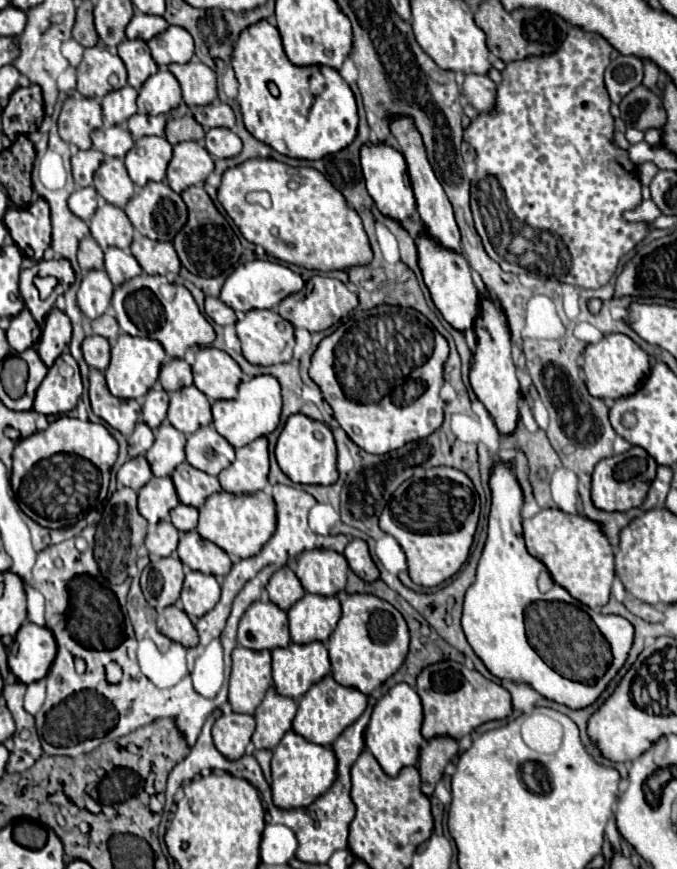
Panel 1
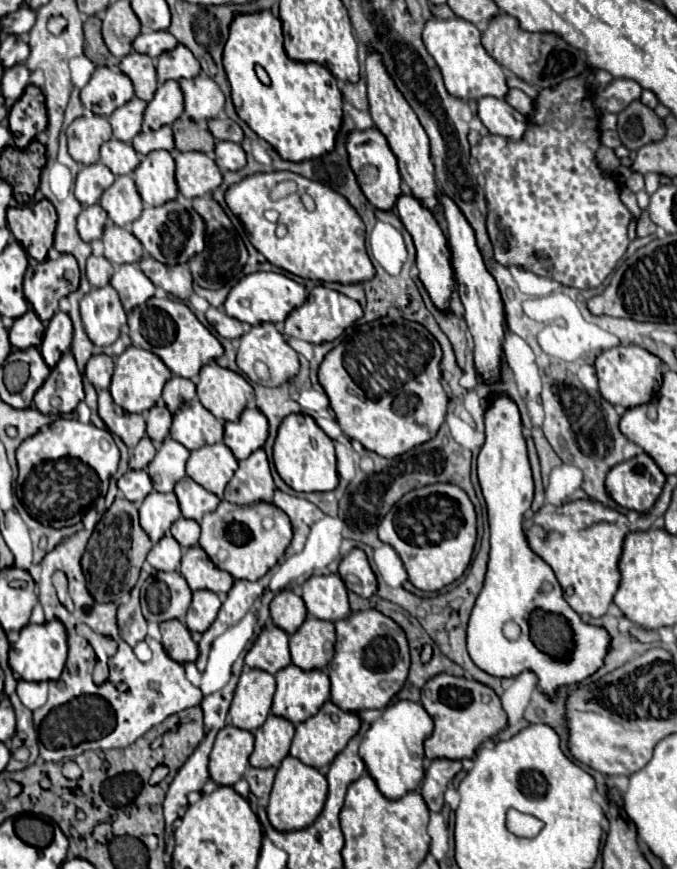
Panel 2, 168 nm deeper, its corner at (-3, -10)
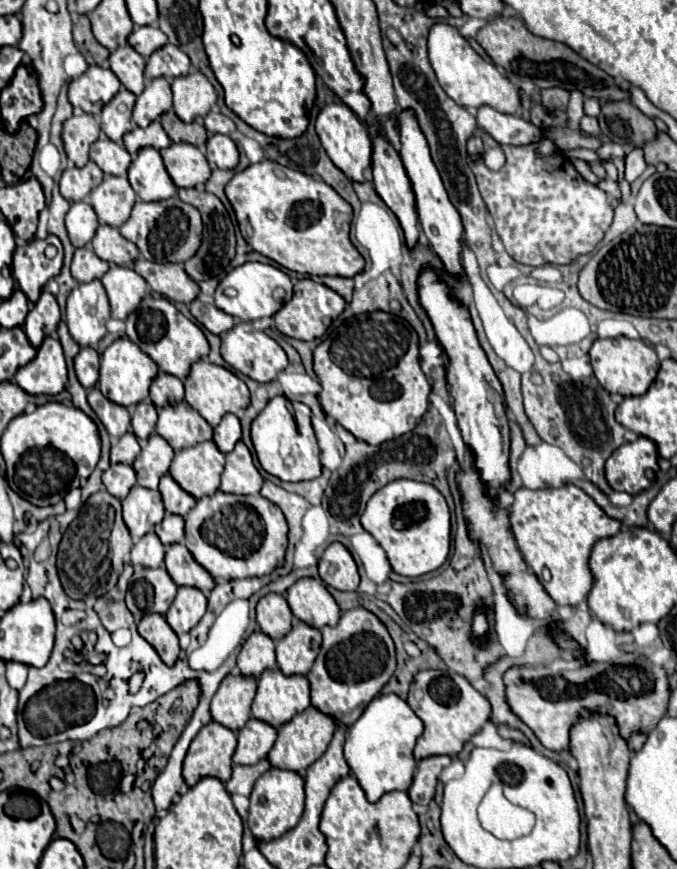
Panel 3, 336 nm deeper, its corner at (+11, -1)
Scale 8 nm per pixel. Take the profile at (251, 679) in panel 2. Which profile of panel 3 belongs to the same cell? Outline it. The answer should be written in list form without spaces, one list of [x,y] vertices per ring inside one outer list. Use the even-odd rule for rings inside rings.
[[[234,673],[226,675],[210,705],[212,719],[232,731],[242,729],[252,715],[250,705],[254,695],[256,677],[244,677]]]

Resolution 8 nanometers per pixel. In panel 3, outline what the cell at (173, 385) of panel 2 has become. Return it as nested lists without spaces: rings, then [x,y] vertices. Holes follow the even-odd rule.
[[[158,371],[156,379],[152,381],[152,387],[150,387],[150,399],[156,407],[174,405],[184,399],[184,385],[178,377],[172,377],[164,371]]]

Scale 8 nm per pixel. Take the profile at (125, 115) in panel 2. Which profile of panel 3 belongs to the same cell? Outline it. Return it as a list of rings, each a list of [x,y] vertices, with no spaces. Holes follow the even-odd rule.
[[[122,87],[110,103],[104,105],[100,111],[100,125],[102,131],[112,141],[122,141],[124,133],[132,129],[132,107],[134,107],[136,95],[130,93],[126,87]]]

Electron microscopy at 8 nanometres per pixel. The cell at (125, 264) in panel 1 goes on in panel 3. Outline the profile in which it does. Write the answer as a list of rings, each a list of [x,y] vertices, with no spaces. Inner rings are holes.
[[[110,265],[100,281],[108,293],[114,319],[126,319],[146,293],[146,281],[134,269],[124,265]]]

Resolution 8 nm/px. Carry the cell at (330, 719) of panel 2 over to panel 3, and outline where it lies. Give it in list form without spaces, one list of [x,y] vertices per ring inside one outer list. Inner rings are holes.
[[[308,707],[306,711],[298,713],[294,719],[290,719],[288,723],[284,723],[278,729],[278,739],[268,753],[268,761],[270,761],[270,765],[280,767],[280,769],[302,771],[308,765],[312,765],[318,757],[322,757],[334,731],[336,731],[336,721],[330,715],[318,711],[316,707]]]

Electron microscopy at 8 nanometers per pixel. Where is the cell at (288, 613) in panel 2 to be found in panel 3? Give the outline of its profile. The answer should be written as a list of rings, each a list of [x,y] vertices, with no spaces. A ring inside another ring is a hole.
[[[268,593],[258,601],[256,619],[260,629],[272,639],[284,637],[284,633],[288,633],[288,629],[292,627],[290,605],[280,593]]]

